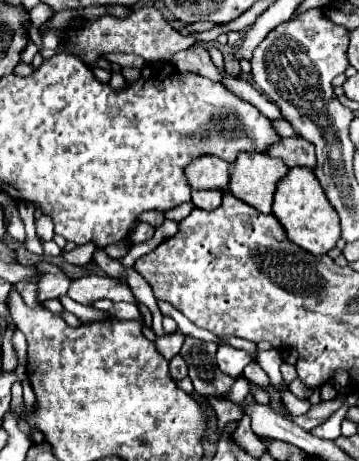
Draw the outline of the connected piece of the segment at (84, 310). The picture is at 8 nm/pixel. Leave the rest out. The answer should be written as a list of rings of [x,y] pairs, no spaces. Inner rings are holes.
[[[64,295],[60,297],[60,302],[65,310],[77,316],[82,323],[91,323],[109,317],[107,312],[102,312],[95,308],[81,305],[67,296],[68,295]]]

